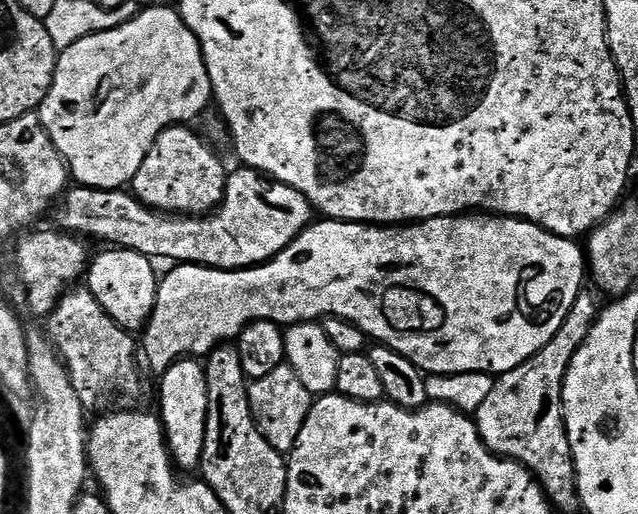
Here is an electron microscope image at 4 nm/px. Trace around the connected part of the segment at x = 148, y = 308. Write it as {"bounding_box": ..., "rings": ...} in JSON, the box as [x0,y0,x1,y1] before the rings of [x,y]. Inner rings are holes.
{"bounding_box":[84,247,160,334],"rings":[[[111,247],[109,250],[93,257],[85,277],[84,284],[91,294],[104,306],[113,320],[121,328],[131,334],[138,334],[150,323],[150,315],[154,313],[158,286],[160,283],[159,273],[154,273],[151,257],[133,252],[127,248]]]}

